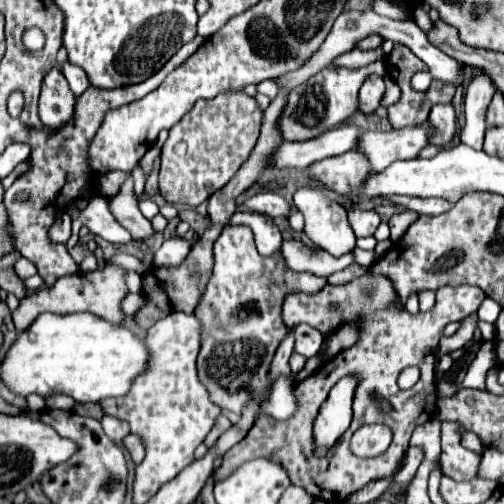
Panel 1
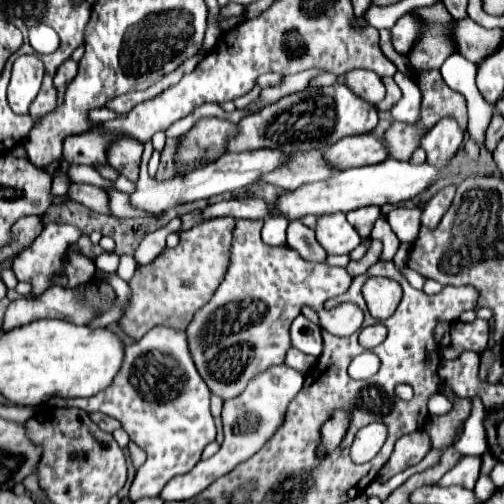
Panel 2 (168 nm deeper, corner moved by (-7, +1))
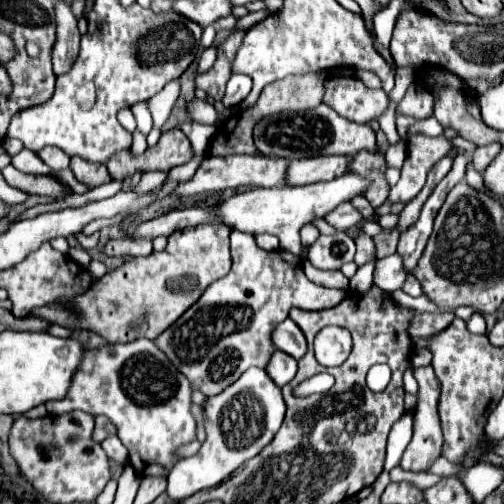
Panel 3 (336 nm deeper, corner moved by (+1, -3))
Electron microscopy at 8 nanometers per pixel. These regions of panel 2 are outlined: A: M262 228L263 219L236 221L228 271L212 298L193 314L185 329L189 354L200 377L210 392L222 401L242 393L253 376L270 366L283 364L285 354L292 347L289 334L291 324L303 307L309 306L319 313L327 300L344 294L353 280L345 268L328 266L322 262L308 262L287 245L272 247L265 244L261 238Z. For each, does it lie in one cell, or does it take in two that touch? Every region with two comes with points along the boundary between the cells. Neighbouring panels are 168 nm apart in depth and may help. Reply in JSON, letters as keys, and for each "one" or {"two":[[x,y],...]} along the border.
{"A":"one"}

